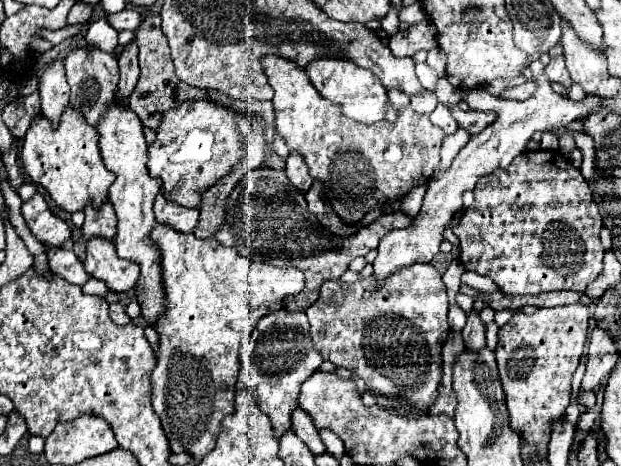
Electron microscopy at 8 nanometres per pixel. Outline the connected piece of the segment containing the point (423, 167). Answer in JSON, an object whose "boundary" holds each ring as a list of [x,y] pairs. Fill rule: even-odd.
{"boundary":[[[265,56],[261,64],[265,68],[271,88],[275,90],[273,106],[275,106],[275,128],[279,136],[289,146],[289,152],[297,152],[303,156],[311,178],[319,180],[325,186],[325,196],[333,200],[333,210],[345,222],[363,220],[363,216],[377,204],[403,198],[411,188],[419,184],[427,184],[429,178],[435,174],[439,166],[439,148],[441,148],[445,134],[441,128],[431,124],[429,116],[415,114],[411,106],[407,106],[397,116],[395,124],[379,122],[377,126],[365,126],[343,116],[337,104],[321,98],[315,86],[311,86],[307,74],[301,72],[301,68],[295,62],[285,60],[281,56]]]}

